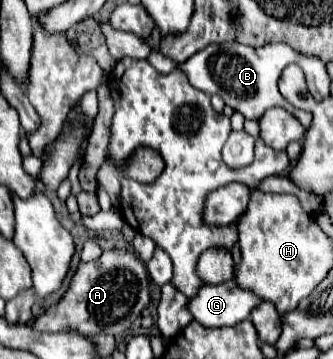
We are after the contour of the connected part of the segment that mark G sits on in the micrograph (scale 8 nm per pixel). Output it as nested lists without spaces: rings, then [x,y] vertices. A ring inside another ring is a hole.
[[[232,279],[222,285],[202,285],[194,297],[190,297],[186,309],[194,321],[206,327],[228,327],[250,317],[250,311],[260,299],[240,289]]]

